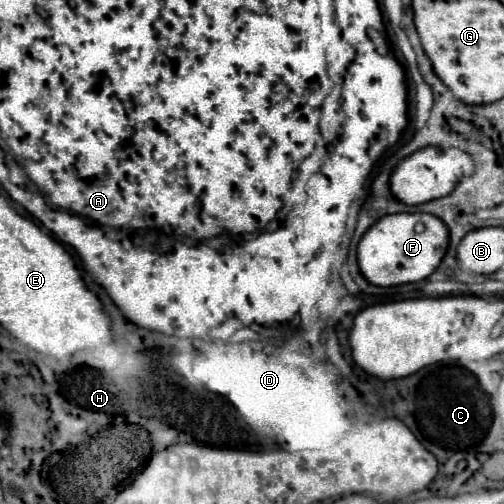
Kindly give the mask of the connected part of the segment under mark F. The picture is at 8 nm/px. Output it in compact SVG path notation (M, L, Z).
M387 214L377 220L361 238L357 264L365 280L373 286L399 286L425 280L439 266L447 252L449 230L433 214Z

